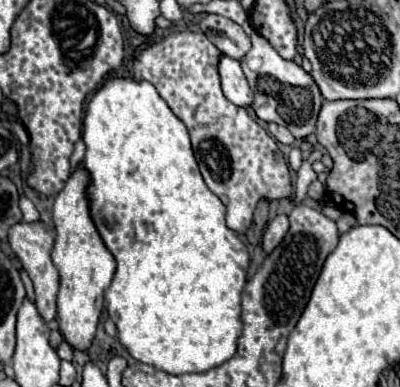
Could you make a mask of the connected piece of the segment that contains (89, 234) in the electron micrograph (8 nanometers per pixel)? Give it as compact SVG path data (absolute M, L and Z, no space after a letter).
M78 169L70 175L66 187L56 195L54 201L54 227L56 243L52 251L54 267L60 273L60 291L58 291L58 325L60 333L72 349L86 351L96 335L98 319L104 305L104 289L110 285L116 261L112 253L104 247L88 209L88 199L84 189L90 177L84 169Z

